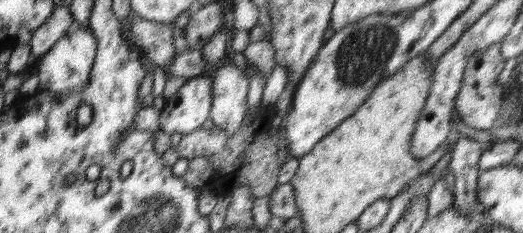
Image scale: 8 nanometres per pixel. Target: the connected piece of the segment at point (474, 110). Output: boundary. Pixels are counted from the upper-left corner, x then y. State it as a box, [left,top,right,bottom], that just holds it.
[454,42,505,130]

